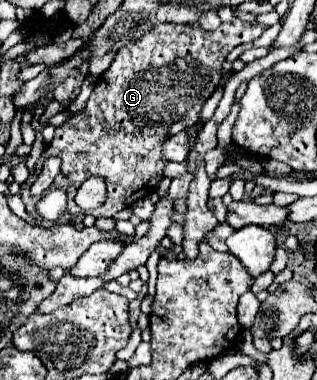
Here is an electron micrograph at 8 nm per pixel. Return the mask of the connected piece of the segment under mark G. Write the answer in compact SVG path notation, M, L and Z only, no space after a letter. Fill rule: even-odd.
M238 18L230 24L220 24L220 28L212 32L188 24L162 24L154 26L140 40L124 46L112 66L96 82L86 110L56 130L56 140L46 146L36 164L38 176L46 158L52 158L54 152L54 156L62 160L60 174L50 186L50 190L62 188L68 194L68 212L60 220L70 224L76 214L84 214L84 210L76 206L74 196L80 184L90 176L102 176L108 186L104 204L90 212L96 218L112 218L136 200L150 196L156 188L154 182L164 178L164 140L198 124L204 102L222 80L226 56L236 46L256 40L264 30L266 28L256 22L242 22Z

